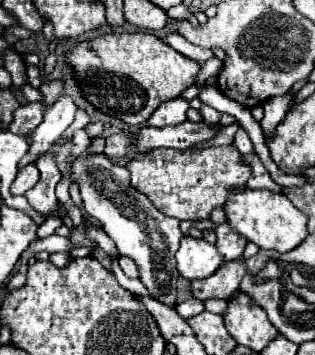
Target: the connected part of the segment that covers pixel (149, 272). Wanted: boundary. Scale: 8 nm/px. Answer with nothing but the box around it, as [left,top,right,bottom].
[42,138,182,306]

